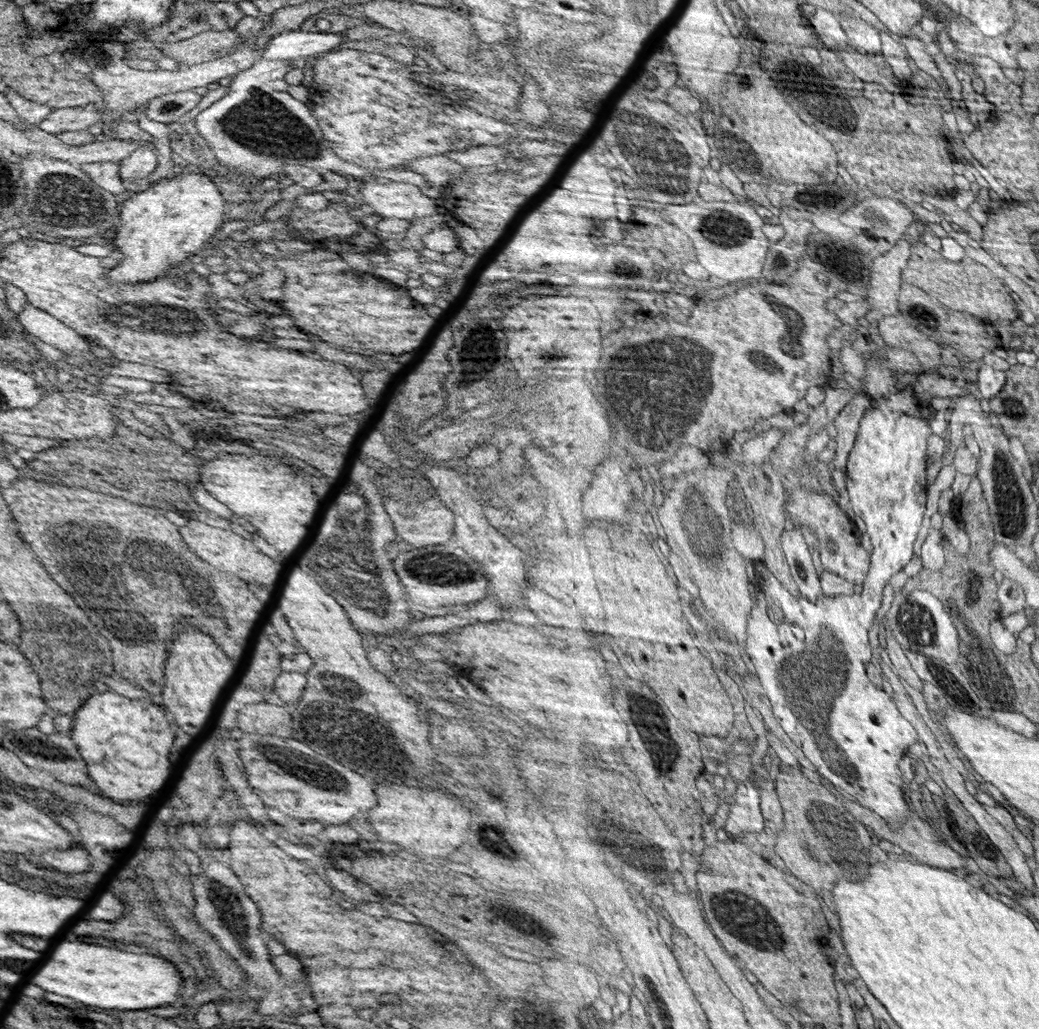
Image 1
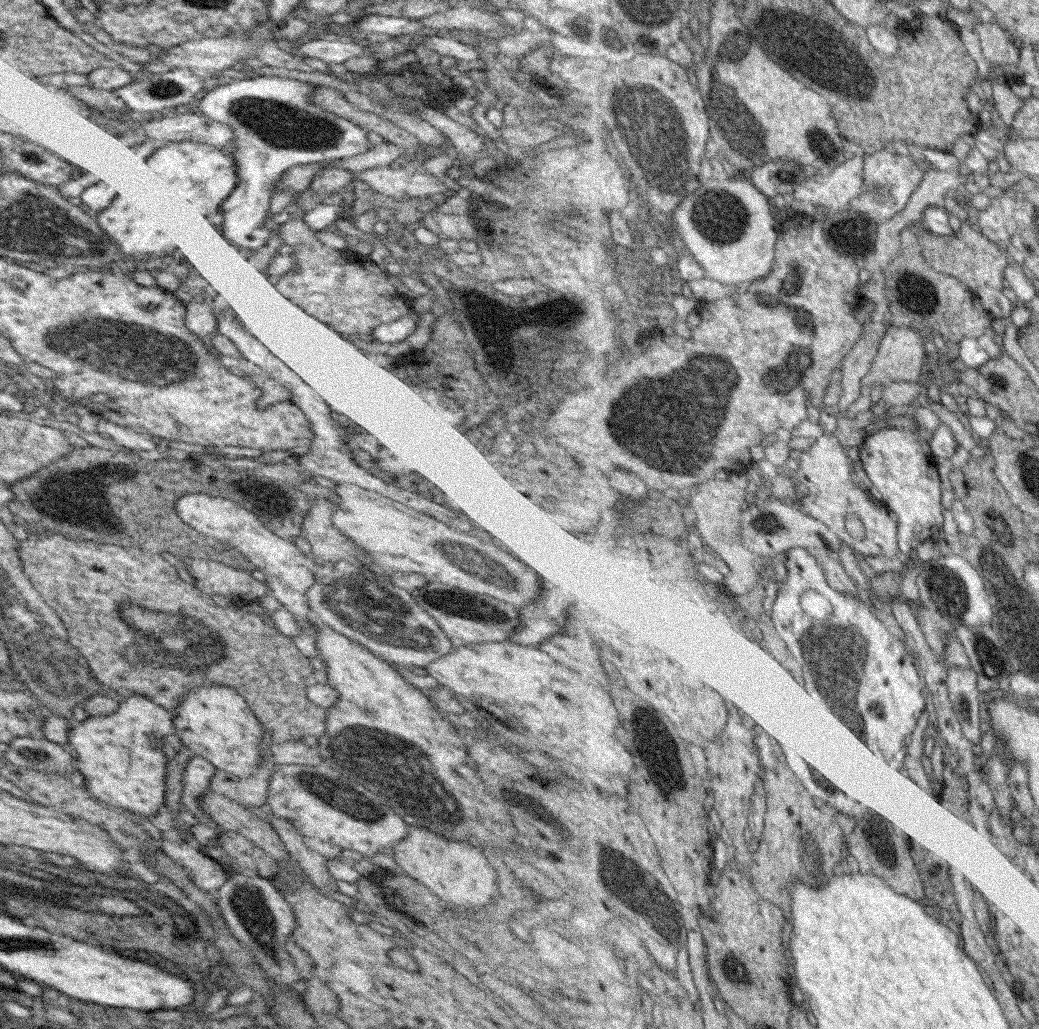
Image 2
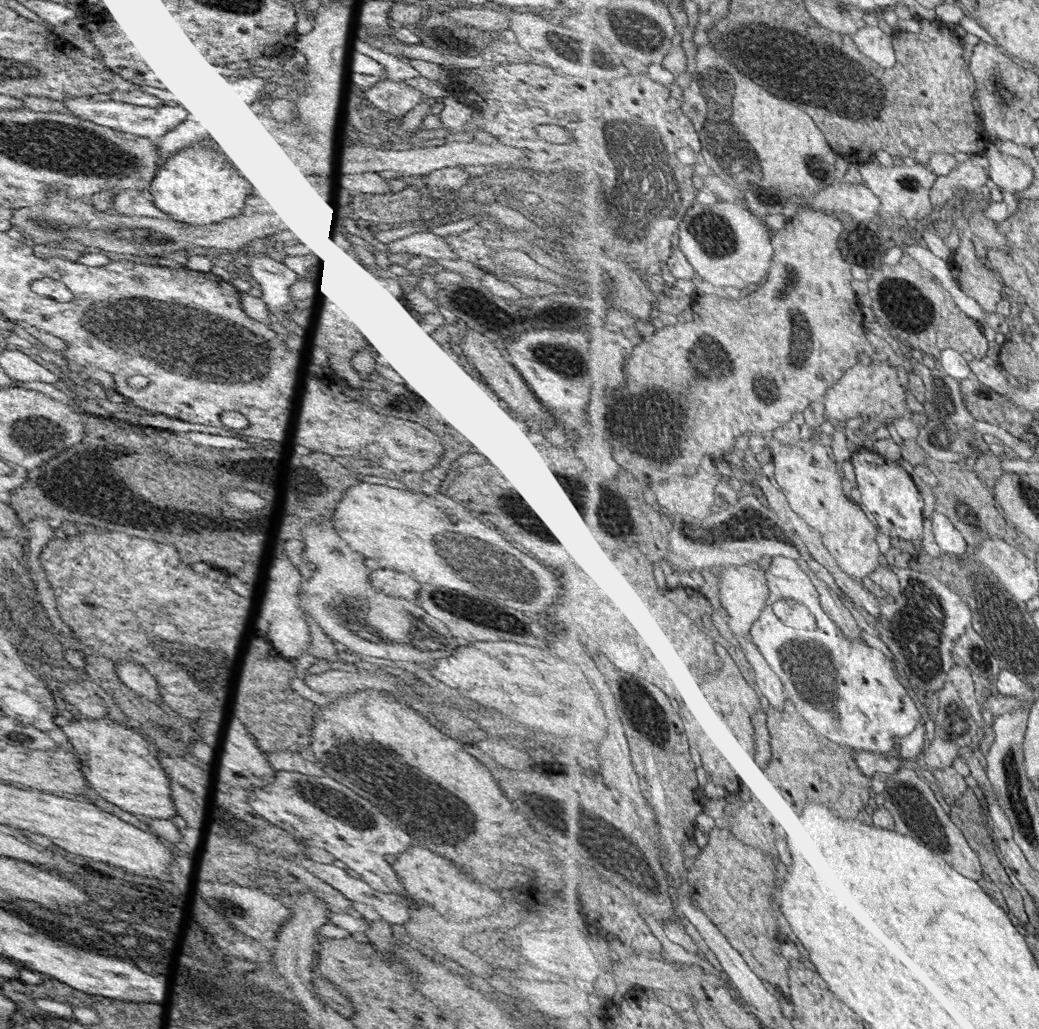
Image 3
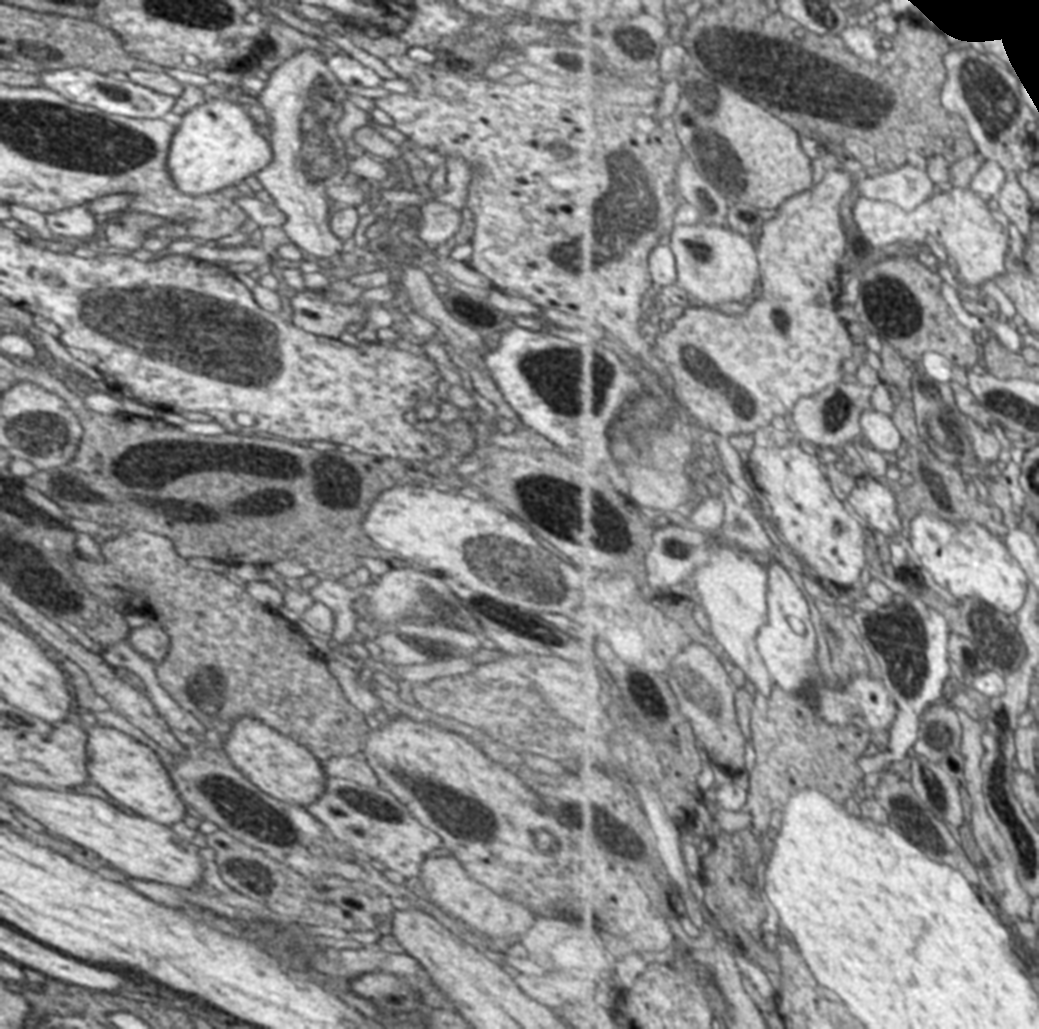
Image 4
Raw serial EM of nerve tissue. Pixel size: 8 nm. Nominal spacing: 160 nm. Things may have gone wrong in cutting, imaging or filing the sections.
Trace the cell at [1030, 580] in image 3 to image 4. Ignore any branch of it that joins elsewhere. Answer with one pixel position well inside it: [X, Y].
[967, 560]

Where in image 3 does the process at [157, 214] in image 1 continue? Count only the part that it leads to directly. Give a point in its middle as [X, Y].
[195, 188]

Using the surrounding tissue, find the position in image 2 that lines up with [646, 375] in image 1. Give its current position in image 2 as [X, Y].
[673, 410]

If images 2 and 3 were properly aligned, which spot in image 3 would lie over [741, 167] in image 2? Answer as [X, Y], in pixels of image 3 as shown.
[742, 186]

